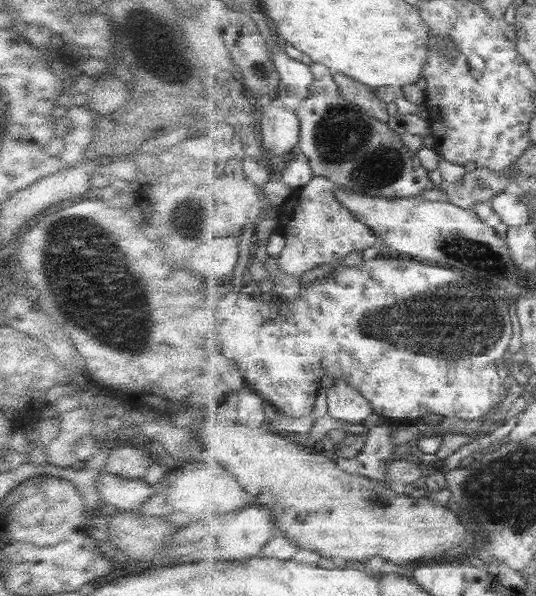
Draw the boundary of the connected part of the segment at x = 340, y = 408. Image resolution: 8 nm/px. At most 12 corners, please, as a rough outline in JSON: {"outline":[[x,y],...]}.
{"outline":[[343,378],[327,389],[329,414],[346,424],[376,417],[372,402]]}

